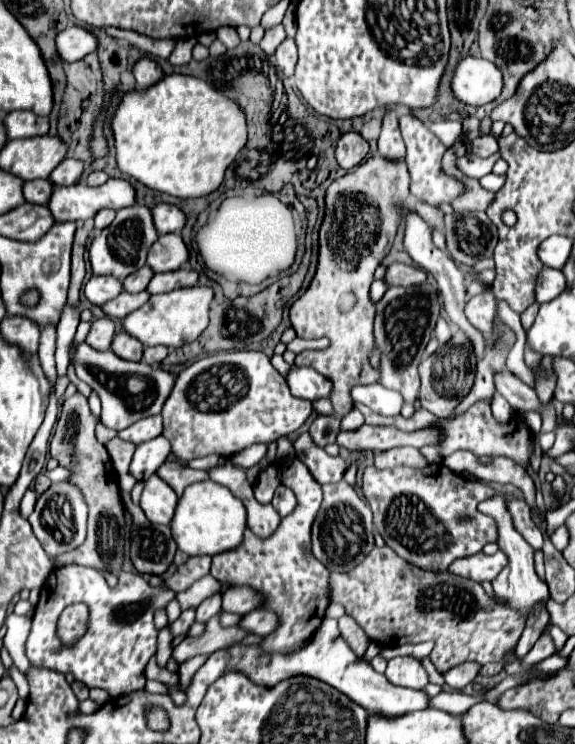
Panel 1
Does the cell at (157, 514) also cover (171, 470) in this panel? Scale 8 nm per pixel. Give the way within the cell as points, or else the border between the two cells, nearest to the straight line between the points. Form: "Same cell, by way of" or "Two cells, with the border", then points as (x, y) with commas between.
Two cells, with the border (157, 474), (179, 496)

